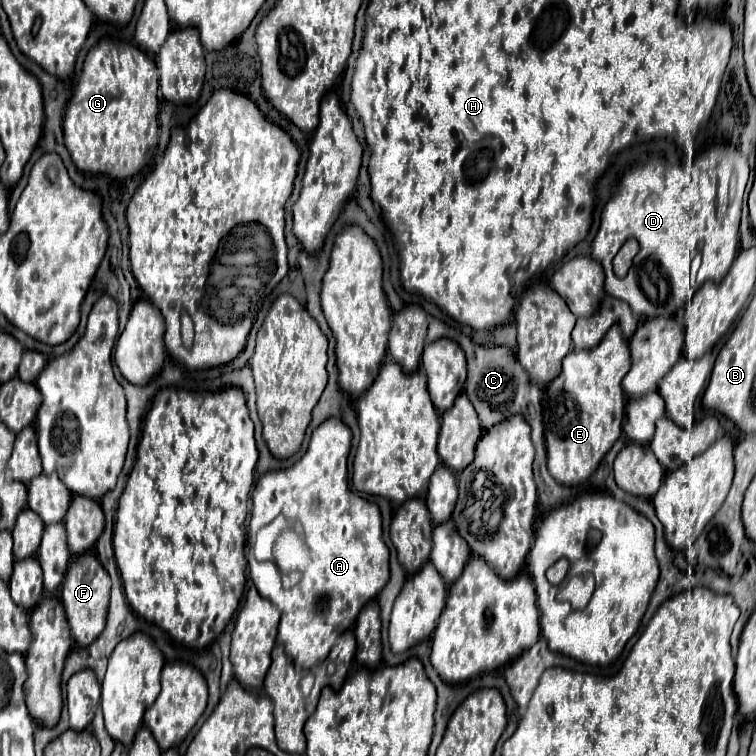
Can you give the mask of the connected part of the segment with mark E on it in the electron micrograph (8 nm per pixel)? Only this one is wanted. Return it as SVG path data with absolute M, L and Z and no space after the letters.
M618 323L608 329L606 337L592 349L572 349L564 361L560 375L546 387L546 395L542 399L544 405L544 439L548 449L548 471L562 485L578 485L584 483L598 467L602 457L614 445L614 441L622 433L626 393L622 389L622 377L630 369L630 347Z

